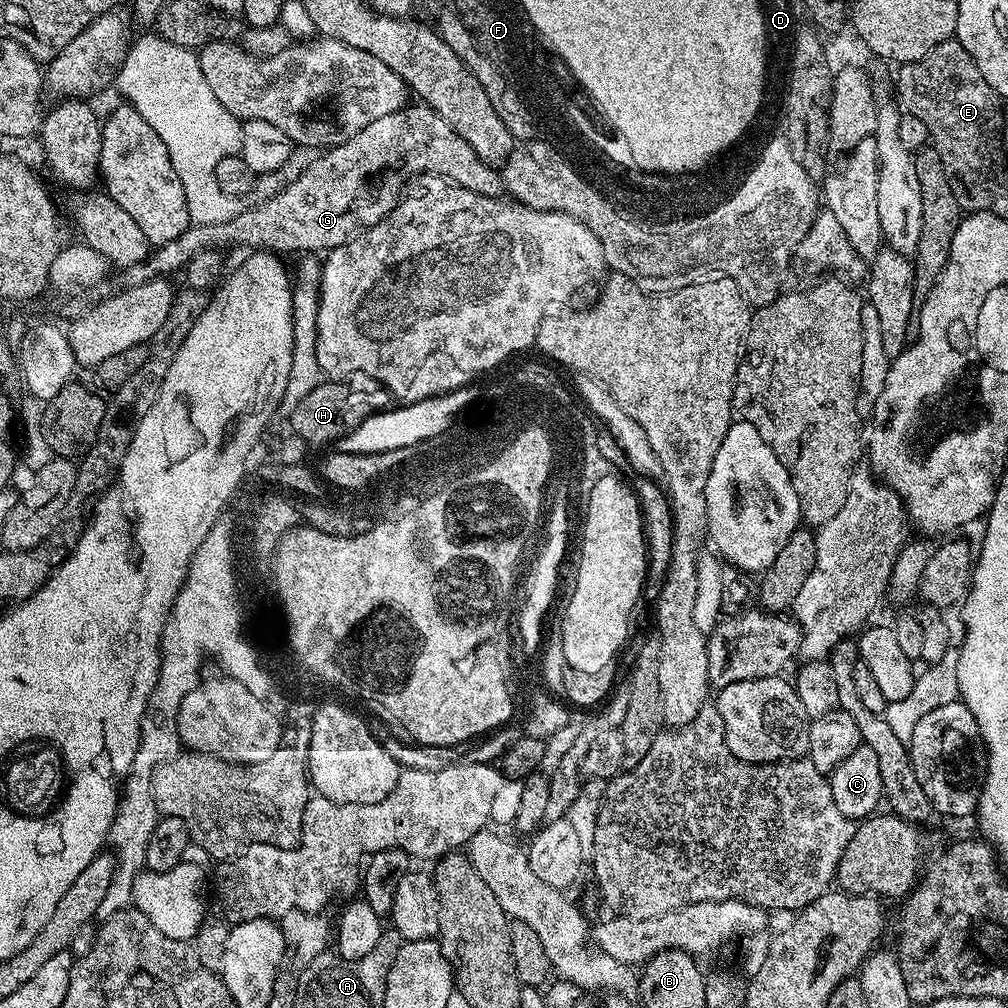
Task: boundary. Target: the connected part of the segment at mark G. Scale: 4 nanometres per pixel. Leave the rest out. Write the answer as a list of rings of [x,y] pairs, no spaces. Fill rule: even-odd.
[[[412,102],[399,108],[394,114],[385,114],[366,126],[366,130],[358,130],[354,138],[342,142],[338,146],[321,151],[320,156],[297,180],[292,180],[277,196],[256,204],[253,208],[245,207],[230,222],[218,222],[214,226],[192,224],[178,238],[159,245],[149,255],[143,264],[135,264],[119,273],[121,289],[133,288],[136,284],[145,284],[148,280],[171,277],[171,272],[179,273],[187,268],[194,254],[209,250],[225,250],[224,248],[248,248],[244,250],[263,250],[273,254],[296,252],[295,254],[324,254],[333,248],[342,246],[358,232],[374,226],[390,210],[394,210],[402,199],[405,191],[404,183],[411,176],[423,177],[425,174],[435,174],[444,177],[450,184],[459,188],[469,188],[483,196],[499,197],[504,192],[504,182],[501,173],[491,164],[487,164],[438,114],[433,108],[423,102]]]

